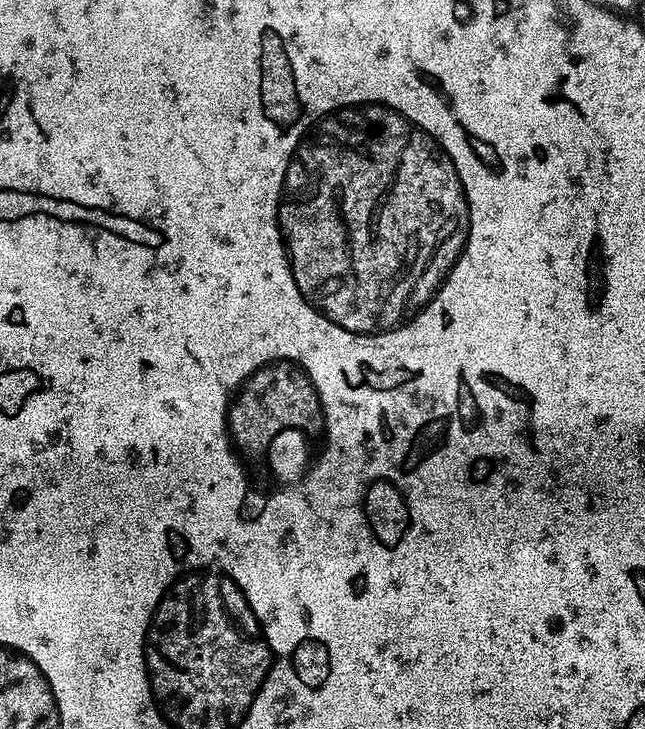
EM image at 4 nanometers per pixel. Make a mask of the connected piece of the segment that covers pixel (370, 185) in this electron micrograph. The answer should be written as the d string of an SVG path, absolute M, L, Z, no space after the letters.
M361 104L325 116L301 140L286 170L278 223L288 249L288 260L292 263L294 282L306 302L317 308L330 322L346 330L375 334L397 327L409 314L423 308L440 289L441 280L448 275L448 269L459 258L464 243L468 241L468 199L464 196L464 187L452 159L440 149L433 136L427 136L402 113L384 104Z

